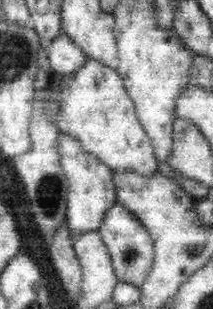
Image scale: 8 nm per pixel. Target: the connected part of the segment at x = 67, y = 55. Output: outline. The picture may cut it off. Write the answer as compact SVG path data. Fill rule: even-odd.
M64 31L49 40L46 53L50 62L50 70L56 77L73 72L85 56Z

